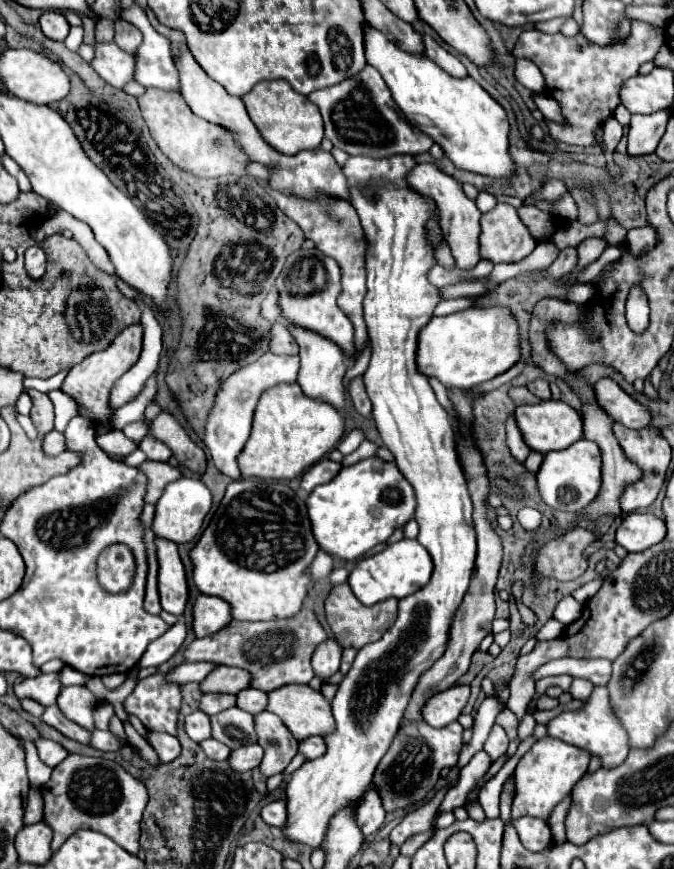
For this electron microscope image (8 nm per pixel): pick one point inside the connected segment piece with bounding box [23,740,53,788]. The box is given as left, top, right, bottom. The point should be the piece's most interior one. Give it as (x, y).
(38, 773)

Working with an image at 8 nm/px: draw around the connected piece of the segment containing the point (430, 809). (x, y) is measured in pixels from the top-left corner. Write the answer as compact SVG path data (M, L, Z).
M439 790L431 802L427 802L425 806L417 808L417 810L411 812L411 814L407 814L407 816L393 828L393 832L391 832L391 836L389 836L391 844L401 846L409 836L413 836L413 834L417 834L417 832L431 830L431 820L433 820L433 816L435 816L435 812L437 812L437 808L439 808L439 804L441 804L445 792L447 792L447 790Z

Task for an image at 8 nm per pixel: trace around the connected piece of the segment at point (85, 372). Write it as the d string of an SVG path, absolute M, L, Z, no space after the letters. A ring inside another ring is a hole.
M133 324L133 326L127 326L115 340L113 344L103 350L103 352L95 352L91 356L87 356L83 362L75 364L61 390L69 396L73 396L81 406L83 406L83 416L95 420L95 422L111 422L111 410L107 408L107 402L109 402L109 390L111 386L115 384L117 378L121 378L137 360L139 360L139 354L141 354L141 346L143 346L143 328L141 324Z

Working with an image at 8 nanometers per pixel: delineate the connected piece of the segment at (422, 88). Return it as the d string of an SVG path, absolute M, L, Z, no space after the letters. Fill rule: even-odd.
M363 24L367 64L375 66L405 118L437 142L461 170L491 178L511 178L515 164L509 156L509 122L505 110L471 78L455 78L425 54L411 54L395 46L383 32Z

